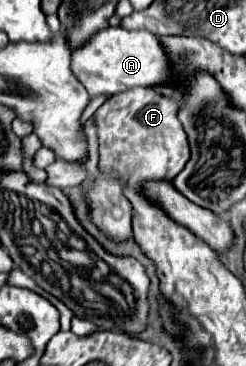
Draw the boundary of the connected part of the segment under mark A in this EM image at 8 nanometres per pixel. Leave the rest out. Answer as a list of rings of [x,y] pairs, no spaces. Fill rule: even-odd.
[[[102,28],[92,34],[82,46],[72,50],[72,74],[76,80],[94,96],[112,96],[134,86],[152,86],[168,80],[168,64],[164,64],[164,50],[156,34],[138,30],[130,32],[124,28]]]

